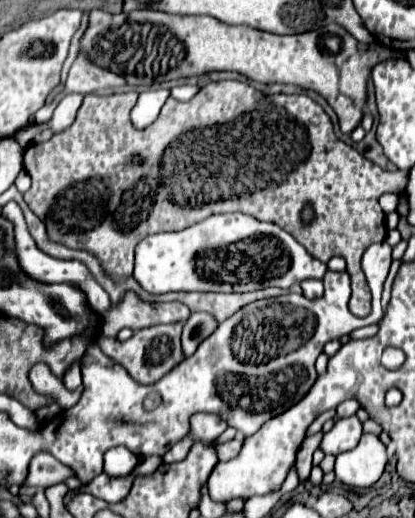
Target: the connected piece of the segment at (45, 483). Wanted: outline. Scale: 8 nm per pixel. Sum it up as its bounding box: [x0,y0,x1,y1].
[23,451,73,487]

